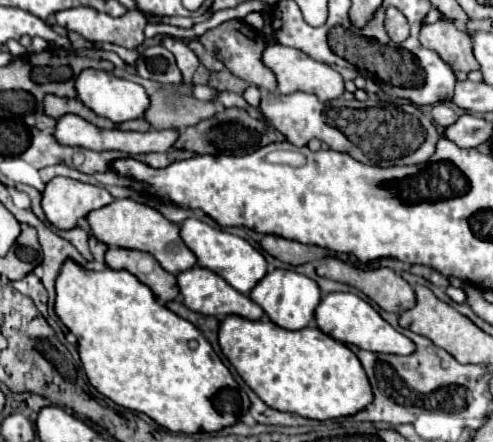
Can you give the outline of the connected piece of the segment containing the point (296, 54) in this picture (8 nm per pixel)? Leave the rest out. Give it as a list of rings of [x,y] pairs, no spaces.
[[[272,44],[264,50],[262,54],[264,64],[276,74],[278,78],[278,92],[280,94],[294,94],[294,92],[312,92],[316,94],[322,102],[330,102],[334,98],[340,98],[344,94],[344,78],[340,72],[336,72],[332,66],[322,64],[306,56],[304,52],[296,48],[288,48],[282,44]]]

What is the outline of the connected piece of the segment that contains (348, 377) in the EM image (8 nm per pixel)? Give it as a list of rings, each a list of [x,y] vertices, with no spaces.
[[[228,316],[220,324],[220,348],[238,370],[242,380],[274,410],[298,414],[312,420],[332,420],[352,416],[374,402],[372,386],[356,354],[346,344],[330,338],[318,328],[302,328],[290,332],[276,326],[270,318],[246,320],[240,316]]]

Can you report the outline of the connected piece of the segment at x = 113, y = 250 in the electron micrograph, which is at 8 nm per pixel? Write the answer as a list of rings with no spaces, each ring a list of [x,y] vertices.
[[[110,246],[106,252],[106,264],[114,270],[128,270],[132,272],[140,282],[152,288],[154,296],[166,304],[170,300],[176,300],[180,290],[176,286],[176,276],[166,272],[156,258],[148,252],[140,250],[126,250],[118,246]]]

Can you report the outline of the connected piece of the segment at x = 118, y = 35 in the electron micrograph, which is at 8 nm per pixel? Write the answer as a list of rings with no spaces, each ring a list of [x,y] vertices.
[[[80,6],[56,14],[56,22],[90,42],[112,42],[124,48],[138,48],[144,42],[144,26],[148,20],[138,10],[114,18],[94,8]]]

